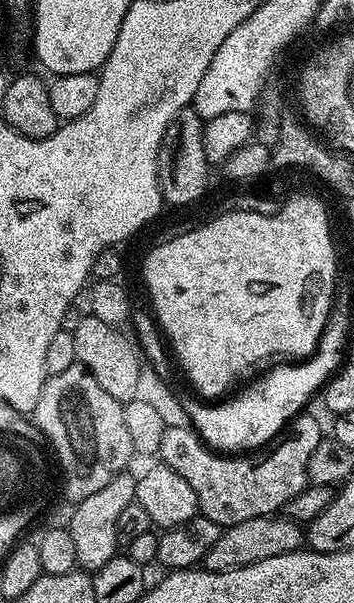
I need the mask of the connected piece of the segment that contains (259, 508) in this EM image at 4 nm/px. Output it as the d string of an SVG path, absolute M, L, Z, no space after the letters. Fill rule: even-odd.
M309 411L298 413L272 441L268 441L266 445L248 455L222 455L210 449L202 441L196 429L188 424L185 425L166 424L163 437L159 442L160 464L175 471L175 475L180 475L191 486L191 491L195 491L200 516L211 519L222 527L243 523L243 519L267 517L284 510L285 504L295 499L295 495L299 495L299 491L303 491L309 484L307 463L311 460L315 447L319 447L323 439L321 425L309 414Z

